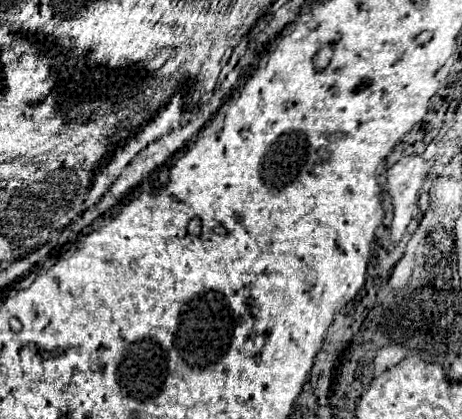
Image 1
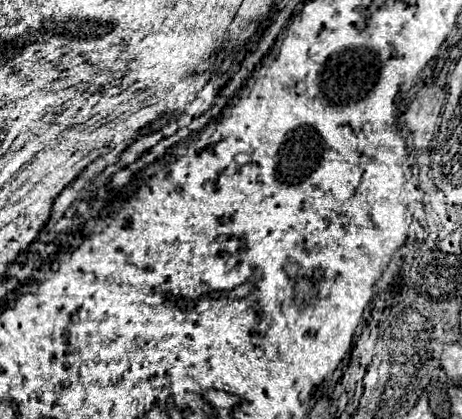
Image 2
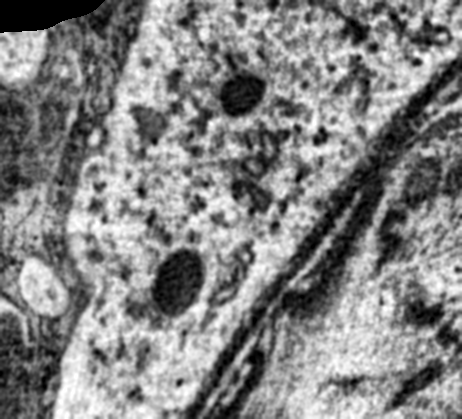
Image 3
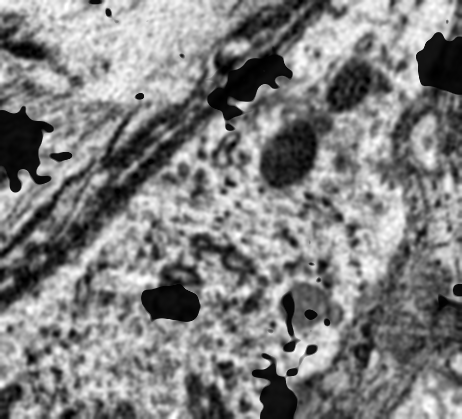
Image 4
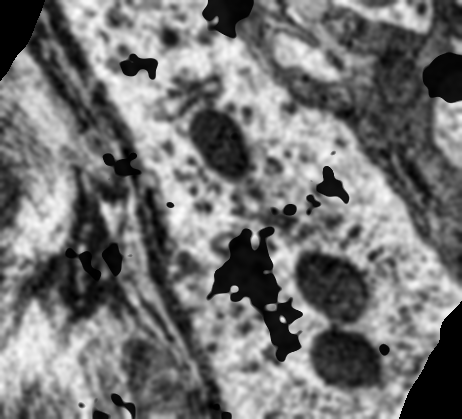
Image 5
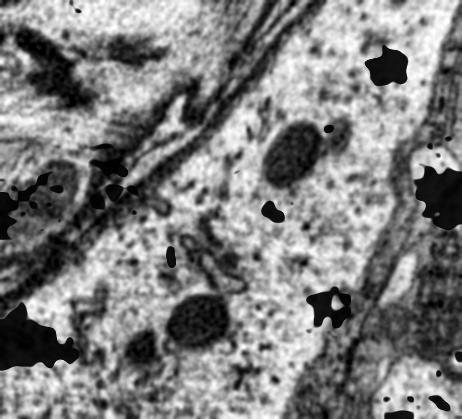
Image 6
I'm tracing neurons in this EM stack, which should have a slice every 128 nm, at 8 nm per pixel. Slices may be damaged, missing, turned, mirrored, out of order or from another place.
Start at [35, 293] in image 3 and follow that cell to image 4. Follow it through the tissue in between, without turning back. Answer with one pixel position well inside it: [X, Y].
[426, 139]

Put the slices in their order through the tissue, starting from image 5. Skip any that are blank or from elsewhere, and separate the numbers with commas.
5, 1, 6, 3, 4, 2

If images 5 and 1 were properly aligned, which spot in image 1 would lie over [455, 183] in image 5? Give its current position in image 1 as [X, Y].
[344, 403]

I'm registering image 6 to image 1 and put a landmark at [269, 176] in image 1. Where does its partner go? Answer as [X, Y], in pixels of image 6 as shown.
[272, 179]

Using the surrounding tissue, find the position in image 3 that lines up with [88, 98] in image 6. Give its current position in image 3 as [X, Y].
[390, 294]

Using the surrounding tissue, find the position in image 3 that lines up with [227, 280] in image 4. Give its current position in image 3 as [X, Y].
[226, 136]

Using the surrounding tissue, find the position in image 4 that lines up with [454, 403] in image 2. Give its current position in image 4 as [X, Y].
[455, 406]

